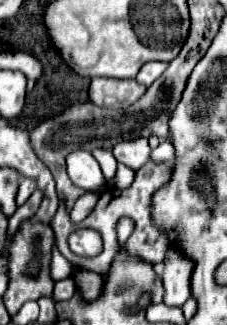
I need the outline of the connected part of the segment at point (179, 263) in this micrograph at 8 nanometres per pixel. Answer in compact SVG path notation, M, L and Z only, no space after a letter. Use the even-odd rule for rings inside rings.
M175 244L169 246L163 260L163 286L165 286L165 304L183 306L191 298L191 260L183 252L175 252Z

